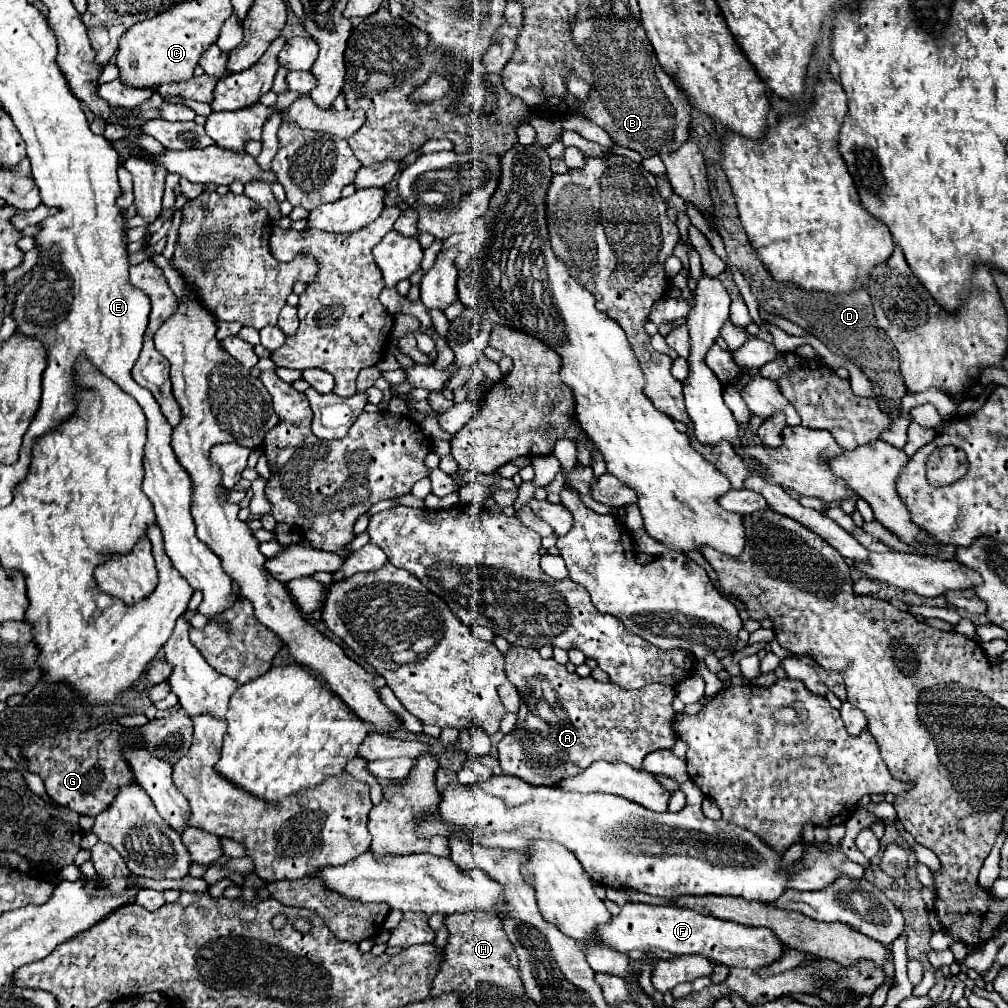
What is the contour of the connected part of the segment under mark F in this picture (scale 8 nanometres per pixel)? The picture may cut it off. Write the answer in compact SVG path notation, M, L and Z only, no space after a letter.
M628 903L622 907L618 917L612 917L612 923L602 925L598 931L602 943L630 953L632 949L664 949L678 955L702 955L712 963L724 963L728 967L748 967L762 969L778 961L784 953L784 945L768 927L748 927L732 921L722 921L716 917L698 915L692 909L672 907L672 905L646 905L646 903Z

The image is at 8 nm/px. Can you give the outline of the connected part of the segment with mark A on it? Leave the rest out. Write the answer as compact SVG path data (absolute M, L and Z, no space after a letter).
M510 647L504 655L506 659L506 675L508 675L508 681L518 689L520 697L522 697L522 707L518 711L518 721L516 721L516 727L514 731L510 731L508 735L504 735L504 739L498 743L498 761L500 761L500 767L504 773L508 775L514 775L514 777L520 777L522 781L530 783L530 785L542 785L542 787L556 787L556 783L560 783L560 779L566 779L566 777L572 777L572 775L578 775L580 771L584 771L584 767L588 767L590 763L598 761L598 759L604 759L604 761L624 761L636 769L642 769L642 759L644 759L644 753L652 753L656 749L662 749L662 745L674 745L676 741L676 735L670 727L666 727L664 721L668 721L668 725L672 725L672 715L674 715L674 709L672 709L672 701L674 701L674 689L668 687L668 685L662 685L662 683L652 683L648 687L642 687L640 691L624 691L620 689L618 685L614 683L600 683L600 681L594 681L592 677L578 677L576 673L568 673L564 665L556 663L554 659L542 659L540 653L532 647Z

